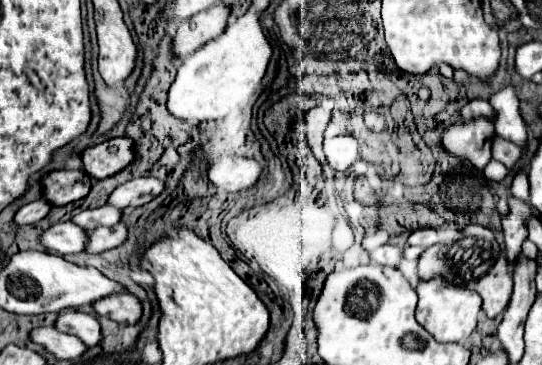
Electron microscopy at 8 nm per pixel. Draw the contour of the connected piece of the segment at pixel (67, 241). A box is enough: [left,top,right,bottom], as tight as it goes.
[41,222,89,256]

